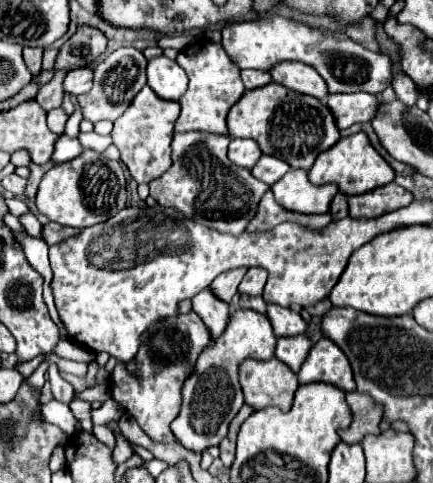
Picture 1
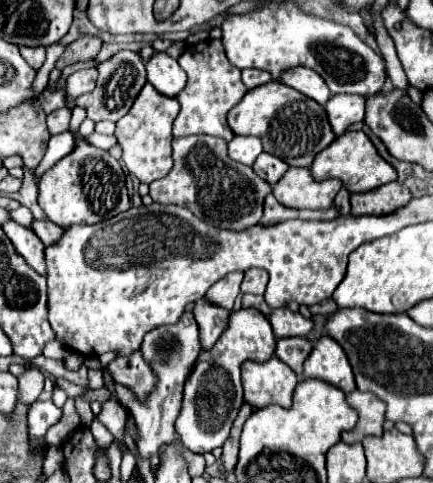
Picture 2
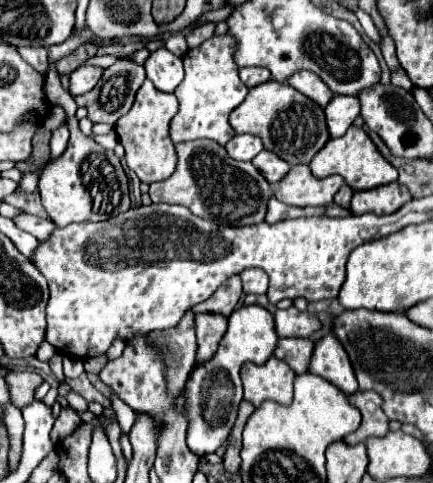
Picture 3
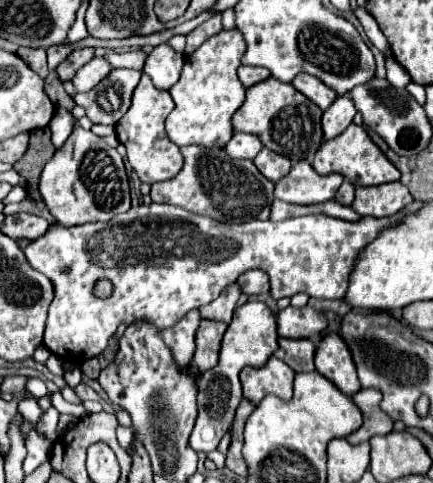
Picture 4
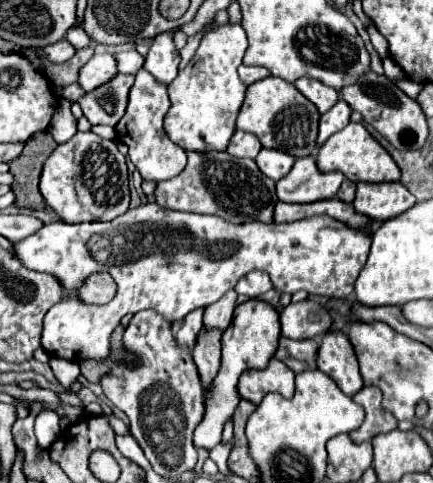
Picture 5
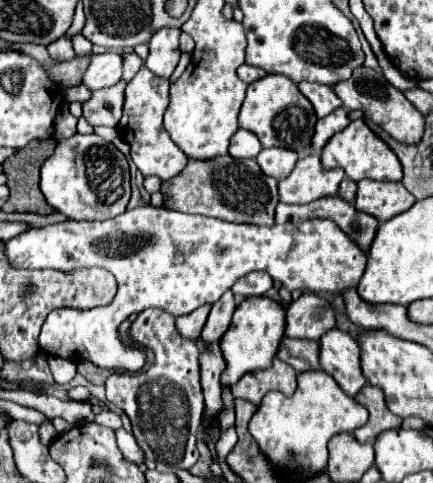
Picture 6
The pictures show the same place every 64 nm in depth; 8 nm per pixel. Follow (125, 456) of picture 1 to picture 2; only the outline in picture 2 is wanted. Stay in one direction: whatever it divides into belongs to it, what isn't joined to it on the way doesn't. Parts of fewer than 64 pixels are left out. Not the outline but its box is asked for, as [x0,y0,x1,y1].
[97,400,127,454]

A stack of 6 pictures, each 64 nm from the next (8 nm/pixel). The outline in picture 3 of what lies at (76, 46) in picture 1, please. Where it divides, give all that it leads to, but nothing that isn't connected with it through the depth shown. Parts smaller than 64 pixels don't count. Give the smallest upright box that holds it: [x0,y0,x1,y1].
[56,44,98,74]

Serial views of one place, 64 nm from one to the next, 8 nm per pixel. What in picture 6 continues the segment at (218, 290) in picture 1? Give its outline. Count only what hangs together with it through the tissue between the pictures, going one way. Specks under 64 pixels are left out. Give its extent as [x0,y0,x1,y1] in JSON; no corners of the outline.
[200,292,234,346]

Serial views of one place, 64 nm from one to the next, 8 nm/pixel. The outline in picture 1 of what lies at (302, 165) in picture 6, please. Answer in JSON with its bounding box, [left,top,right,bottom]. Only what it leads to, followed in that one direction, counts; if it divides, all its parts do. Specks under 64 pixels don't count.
[272,170,336,214]

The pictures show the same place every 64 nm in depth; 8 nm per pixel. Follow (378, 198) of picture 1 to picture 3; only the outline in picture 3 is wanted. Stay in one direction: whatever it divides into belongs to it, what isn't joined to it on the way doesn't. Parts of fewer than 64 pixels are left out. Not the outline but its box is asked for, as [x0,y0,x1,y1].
[350,182,412,214]

